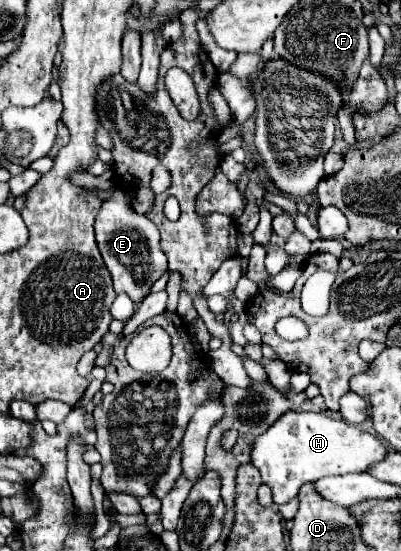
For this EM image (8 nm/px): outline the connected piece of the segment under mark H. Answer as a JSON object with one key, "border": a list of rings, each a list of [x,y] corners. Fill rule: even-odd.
{"border":[[[295,410],[285,412],[251,444],[251,464],[261,472],[262,482],[271,489],[273,503],[277,506],[295,498],[307,482],[315,482],[329,474],[365,472],[369,464],[381,460],[385,454],[385,446],[375,436],[345,420]]]}

